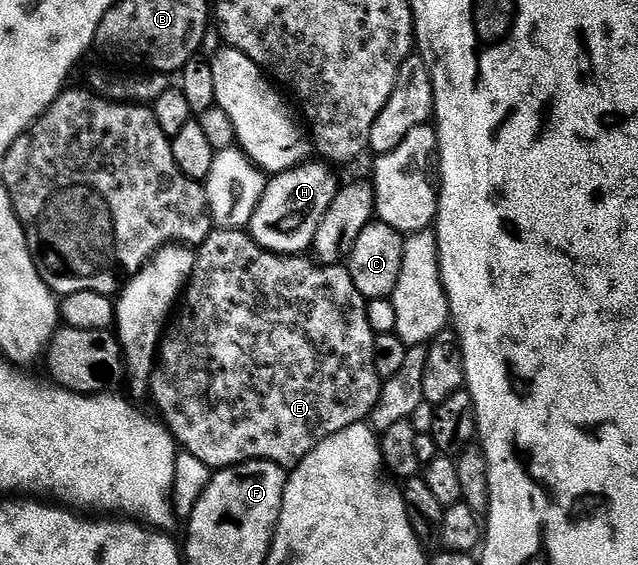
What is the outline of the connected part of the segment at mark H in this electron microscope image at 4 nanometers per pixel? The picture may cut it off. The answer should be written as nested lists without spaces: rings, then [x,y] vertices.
[[[311,160],[268,179],[271,181],[261,193],[249,223],[249,233],[261,248],[277,255],[302,255],[312,247],[318,226],[339,189],[339,181],[323,164]]]

